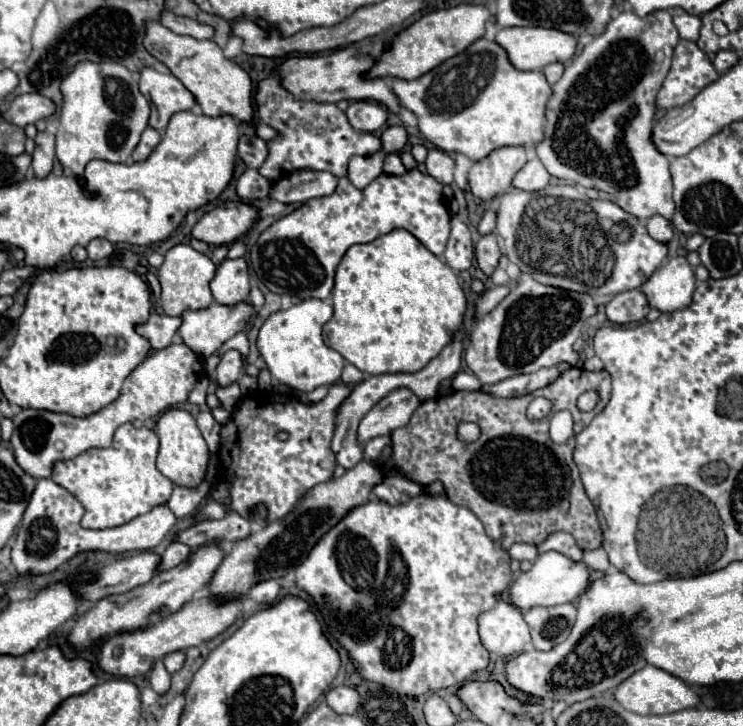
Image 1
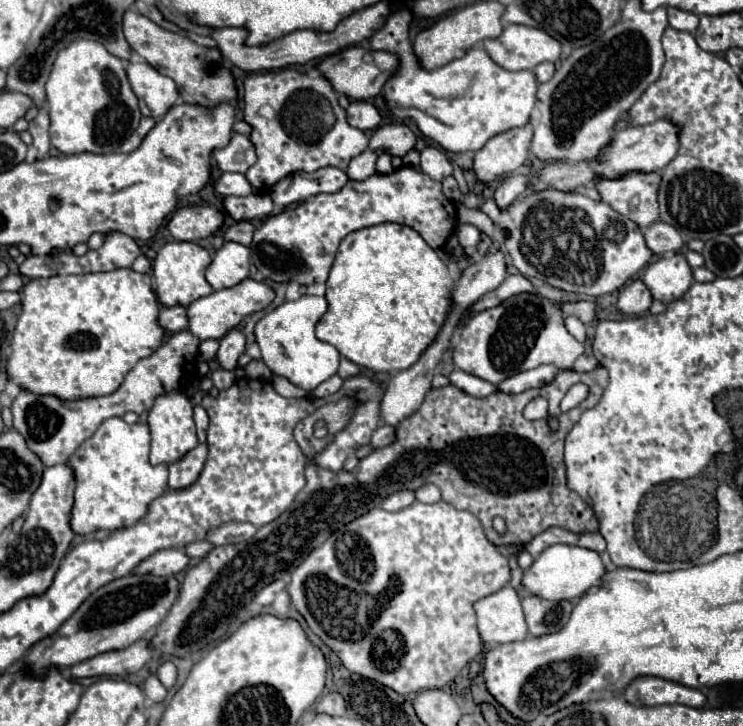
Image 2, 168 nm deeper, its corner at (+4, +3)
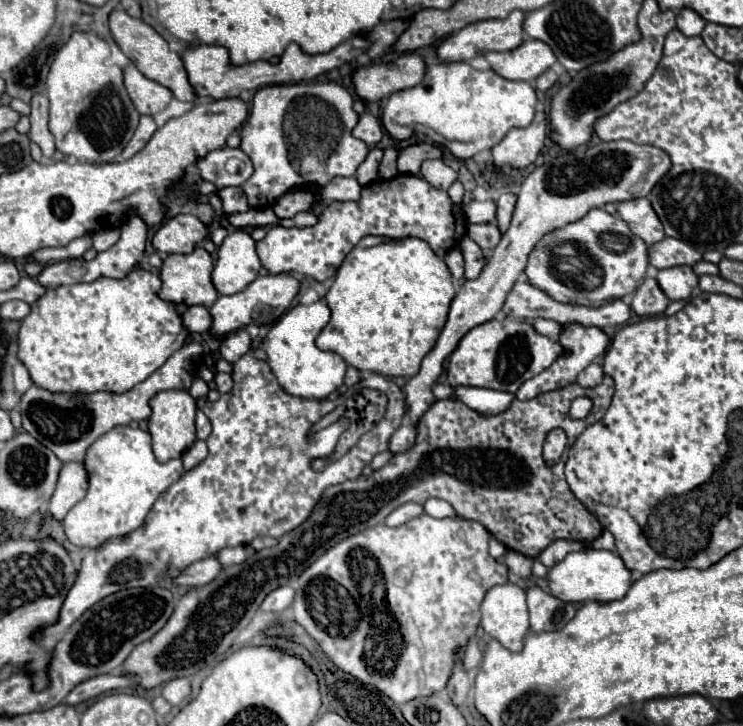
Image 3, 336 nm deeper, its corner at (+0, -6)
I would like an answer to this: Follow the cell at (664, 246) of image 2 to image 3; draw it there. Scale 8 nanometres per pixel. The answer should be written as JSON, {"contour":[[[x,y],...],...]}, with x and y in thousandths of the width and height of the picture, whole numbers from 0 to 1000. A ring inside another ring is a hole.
{"contour":[[[895,326],[873,337],[873,362],[882,365],[884,371],[898,371],[908,365],[933,365],[938,360],[943,360],[943,348],[914,329]]]}

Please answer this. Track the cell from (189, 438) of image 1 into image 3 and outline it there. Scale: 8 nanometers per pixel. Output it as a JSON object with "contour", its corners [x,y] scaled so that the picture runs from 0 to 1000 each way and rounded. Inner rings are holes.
{"contour":[[[217,539],[201,552],[206,569],[201,574],[201,596],[206,602],[206,624],[214,638],[241,632],[262,607],[262,566],[265,555],[252,539]]]}

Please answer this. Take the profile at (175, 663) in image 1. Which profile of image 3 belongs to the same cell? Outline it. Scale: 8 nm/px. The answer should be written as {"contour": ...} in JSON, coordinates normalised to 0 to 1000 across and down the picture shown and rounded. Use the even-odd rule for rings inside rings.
{"contour":[[[238,933],[238,935],[227,938],[227,941],[222,941],[219,952],[217,952],[217,957],[230,971],[241,971],[254,955],[257,955],[257,946],[254,946],[254,935],[249,935],[249,933]]]}

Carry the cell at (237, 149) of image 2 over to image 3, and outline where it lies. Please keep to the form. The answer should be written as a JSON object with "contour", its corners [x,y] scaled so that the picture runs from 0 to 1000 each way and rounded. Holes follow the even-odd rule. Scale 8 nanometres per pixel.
{"contour":[[[311,202],[284,208],[265,222],[265,230],[271,233],[271,244],[292,258],[322,258],[341,241],[338,219],[324,205]],[[308,222],[316,225],[316,233],[303,233]]]}

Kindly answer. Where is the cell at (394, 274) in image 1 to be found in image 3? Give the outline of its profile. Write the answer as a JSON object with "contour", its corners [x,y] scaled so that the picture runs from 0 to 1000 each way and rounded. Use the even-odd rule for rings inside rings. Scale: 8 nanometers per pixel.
{"contour":[[[489,326],[475,343],[472,348],[464,354],[462,365],[456,368],[454,379],[451,379],[451,387],[445,393],[445,398],[440,401],[437,406],[437,415],[445,426],[445,442],[437,448],[437,453],[429,459],[427,464],[427,478],[432,483],[448,483],[454,489],[459,489],[464,494],[467,503],[483,508],[483,511],[502,511],[502,514],[510,514],[510,517],[518,517],[518,519],[556,519],[561,511],[564,511],[564,503],[567,503],[567,494],[583,481],[594,453],[599,450],[599,442],[602,442],[602,431],[604,431],[604,420],[607,420],[607,412],[612,406],[612,398],[610,398],[610,390],[607,390],[607,376],[602,371],[602,365],[580,346],[580,340],[569,332],[569,329],[559,329],[559,326],[545,326],[545,329],[518,329],[518,326]]]}

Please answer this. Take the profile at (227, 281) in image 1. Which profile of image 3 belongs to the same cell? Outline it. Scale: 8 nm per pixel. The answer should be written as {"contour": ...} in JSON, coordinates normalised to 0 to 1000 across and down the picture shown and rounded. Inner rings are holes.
{"contour":[[[327,315],[306,324],[292,348],[284,387],[295,406],[314,406],[330,398],[346,379],[351,362],[343,348],[343,332]]]}

